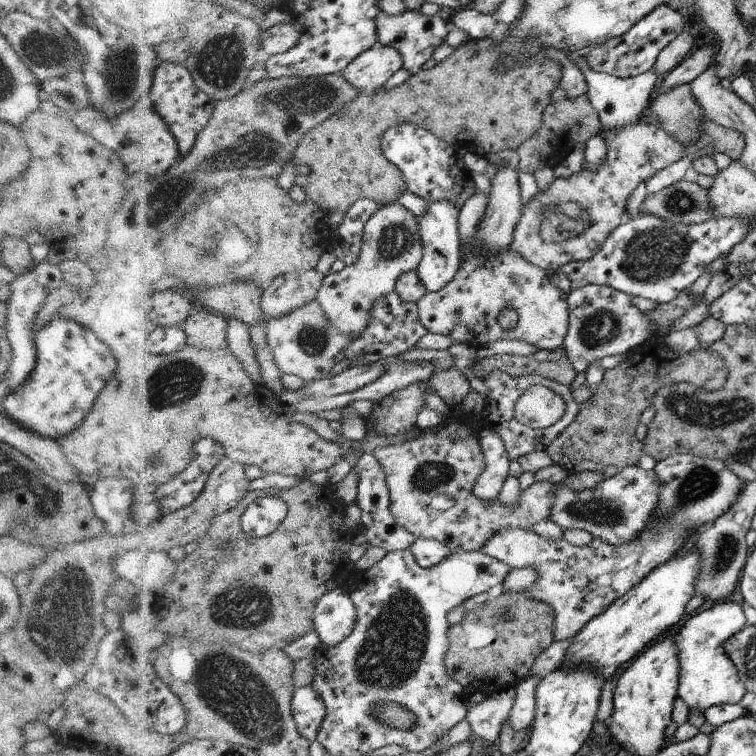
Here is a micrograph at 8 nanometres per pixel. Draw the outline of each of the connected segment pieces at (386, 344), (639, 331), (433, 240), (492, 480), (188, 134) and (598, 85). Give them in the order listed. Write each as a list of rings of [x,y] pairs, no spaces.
[[[394,290],[388,296],[374,302],[374,308],[370,312],[370,326],[358,340],[347,345],[346,356],[352,363],[362,361],[368,364],[386,360],[386,358],[396,358],[415,347],[416,342],[426,334],[428,330],[420,322],[417,302],[402,300]]]
[[[588,285],[568,294],[569,332],[563,347],[576,373],[586,373],[588,366],[604,356],[630,354],[657,333],[658,326],[632,304],[632,296],[612,286]]]
[[[436,200],[429,202],[426,214],[419,218],[418,228],[421,229],[422,260],[416,272],[425,285],[427,292],[439,291],[452,279],[456,278],[461,264],[461,235],[458,224],[460,223],[458,207],[449,200]]]
[[[481,427],[480,430],[481,448],[484,450],[486,468],[475,486],[474,493],[482,500],[492,502],[500,494],[501,488],[508,478],[509,453],[502,438],[490,428]]]
[[[161,61],[155,74],[154,88],[151,94],[151,105],[168,122],[174,136],[178,137],[182,157],[186,158],[197,147],[201,132],[206,130],[215,113],[217,102],[196,86],[196,79],[185,63],[170,63]]]
[[[576,55],[575,63],[582,70],[584,78],[586,78],[586,86],[588,86],[586,95],[590,100],[590,104],[592,104],[592,108],[598,114],[601,130],[604,130],[604,128],[610,128],[612,130],[612,128],[640,124],[642,116],[649,111],[649,106],[652,102],[652,92],[654,92],[655,81],[658,77],[653,68],[638,76],[614,78],[614,76],[608,76],[608,74],[600,74],[599,72],[590,70],[590,66],[584,62],[584,58],[580,55]]]

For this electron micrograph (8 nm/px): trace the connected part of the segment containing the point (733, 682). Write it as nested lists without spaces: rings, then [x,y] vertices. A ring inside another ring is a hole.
[[[715,602],[702,607],[685,618],[684,623],[674,634],[677,641],[680,668],[680,698],[689,709],[703,712],[722,704],[736,704],[742,700],[747,690],[744,681],[726,654],[725,642],[746,628],[744,605],[736,602]]]

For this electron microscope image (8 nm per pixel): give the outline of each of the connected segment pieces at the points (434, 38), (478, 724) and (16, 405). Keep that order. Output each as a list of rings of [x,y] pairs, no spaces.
[[[408,10],[395,16],[382,11],[381,16],[378,16],[378,32],[380,44],[397,49],[404,57],[404,70],[408,70],[413,75],[421,70],[426,60],[432,58],[434,50],[440,44],[444,44],[444,38],[448,34],[448,22],[437,15],[423,16]]]
[[[516,687],[504,688],[479,704],[468,703],[469,712],[465,716],[473,729],[473,734],[483,736],[494,746],[499,746],[499,734],[506,719],[510,716]]]
[[[53,318],[37,332],[35,345],[36,368],[16,392],[4,399],[2,414],[36,436],[60,440],[82,424],[96,397],[116,374],[118,363],[92,330],[78,326],[71,318]]]

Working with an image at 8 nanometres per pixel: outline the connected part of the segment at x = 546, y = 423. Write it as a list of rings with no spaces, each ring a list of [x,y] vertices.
[[[536,384],[524,390],[520,400],[516,400],[514,416],[526,427],[543,429],[557,423],[565,415],[567,406],[557,392]]]

